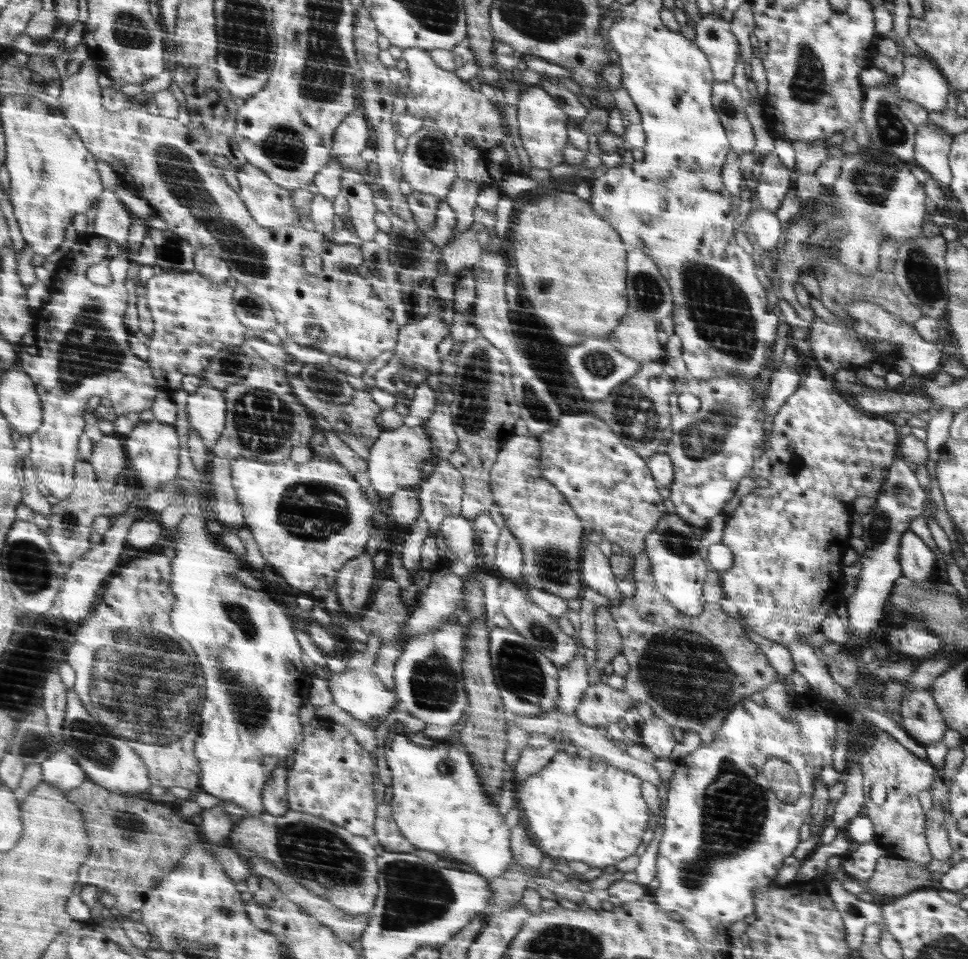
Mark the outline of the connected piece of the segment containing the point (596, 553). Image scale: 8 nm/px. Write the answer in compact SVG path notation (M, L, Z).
M588 542L585 550L585 560L582 567L582 581L586 587L608 597L618 599L621 597L620 590L614 582L609 558L599 550L598 545Z

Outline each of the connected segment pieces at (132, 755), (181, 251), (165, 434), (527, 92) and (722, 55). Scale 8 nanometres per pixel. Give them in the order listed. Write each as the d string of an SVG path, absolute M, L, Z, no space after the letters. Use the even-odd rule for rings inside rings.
M74 689L69 691L68 718L64 726L65 742L73 757L87 770L90 779L112 790L124 790L128 794L149 791L153 782L150 769L131 740L118 738L101 721L96 720L86 708L82 697Z
M151 229L150 234L158 244L159 259L157 264L162 266L165 272L182 274L192 272L196 268L197 250L192 248L192 244L186 238L178 236L172 230Z
M154 420L142 422L132 434L125 437L125 447L129 454L130 469L142 482L144 494L154 494L170 480L178 478L180 470L180 434L175 425Z
M530 85L519 94L518 134L534 168L552 169L562 162L562 151L568 144L566 136L568 116L556 106L556 101L538 85Z
M714 14L705 15L700 22L693 24L694 40L708 57L716 80L722 82L732 81L739 54L739 44L730 32L730 25L729 21L716 18Z

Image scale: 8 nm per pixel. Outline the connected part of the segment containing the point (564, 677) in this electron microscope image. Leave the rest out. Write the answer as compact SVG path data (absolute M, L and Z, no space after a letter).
M568 610L567 616L574 625L574 641L578 645L578 652L574 660L565 667L560 668L559 702L555 704L556 711L564 714L574 714L580 704L588 684L588 666L585 662L585 647L580 642L580 618L578 612Z

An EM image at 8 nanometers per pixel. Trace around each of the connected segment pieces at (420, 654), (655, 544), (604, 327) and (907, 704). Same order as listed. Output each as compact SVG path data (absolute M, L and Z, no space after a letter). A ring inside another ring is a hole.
M448 621L432 630L428 634L413 634L412 639L404 645L402 655L395 664L395 687L392 691L396 694L399 707L415 718L426 724L452 727L469 706L461 669L468 629L459 622Z
M668 512L659 520L657 528L647 536L645 552L651 564L650 572L656 581L657 589L664 594L674 608L681 610L687 616L698 616L704 606L704 578L708 566L700 556L701 540L696 538L694 528L686 526L686 522L676 513Z
M553 192L552 194L545 193L542 195L542 200L532 202L532 204L525 204L522 211L516 213L518 215L518 222L511 228L514 235L514 264L516 264L516 270L520 274L520 280L522 280L522 286L524 286L524 296L532 302L532 306L536 308L538 316L550 326L554 338L566 346L572 346L572 344L580 344L580 334L582 334L582 342L586 340L586 334L588 336L604 336L604 334L610 334L616 330L620 318L626 314L628 310L628 300L626 300L627 280L626 280L626 250L624 250L624 244L622 244L621 236L617 233L617 230L607 221L605 218L598 216L598 213L594 211L594 207L588 200L578 198L575 193L562 193Z
M928 689L905 690L901 706L902 728L911 737L925 745L944 738L945 718Z

